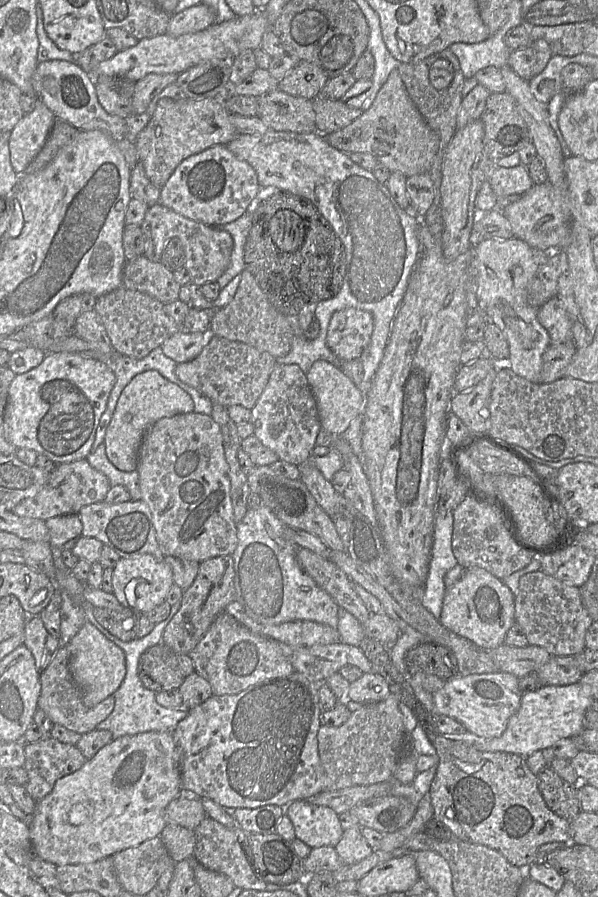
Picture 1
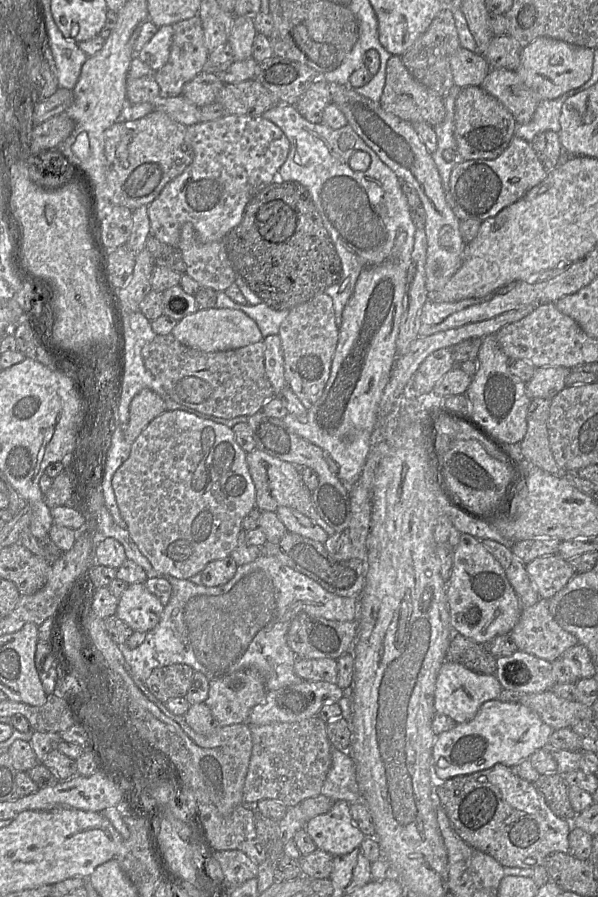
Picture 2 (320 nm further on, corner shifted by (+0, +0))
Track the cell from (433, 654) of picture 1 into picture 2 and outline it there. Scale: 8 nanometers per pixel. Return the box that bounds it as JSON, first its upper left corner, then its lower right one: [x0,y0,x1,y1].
[446,633,496,675]

